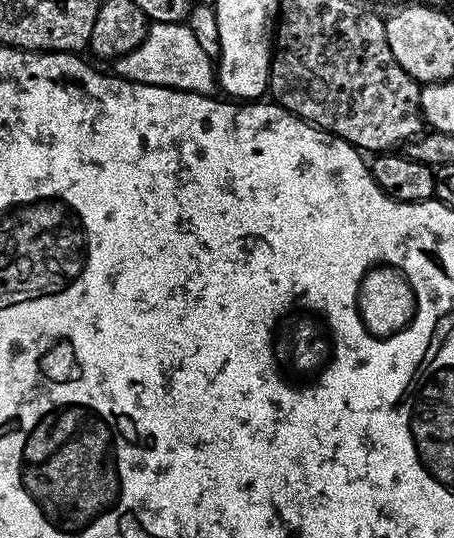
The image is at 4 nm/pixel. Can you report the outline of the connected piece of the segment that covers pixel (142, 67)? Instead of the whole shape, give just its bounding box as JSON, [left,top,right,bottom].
[113,23,217,94]

